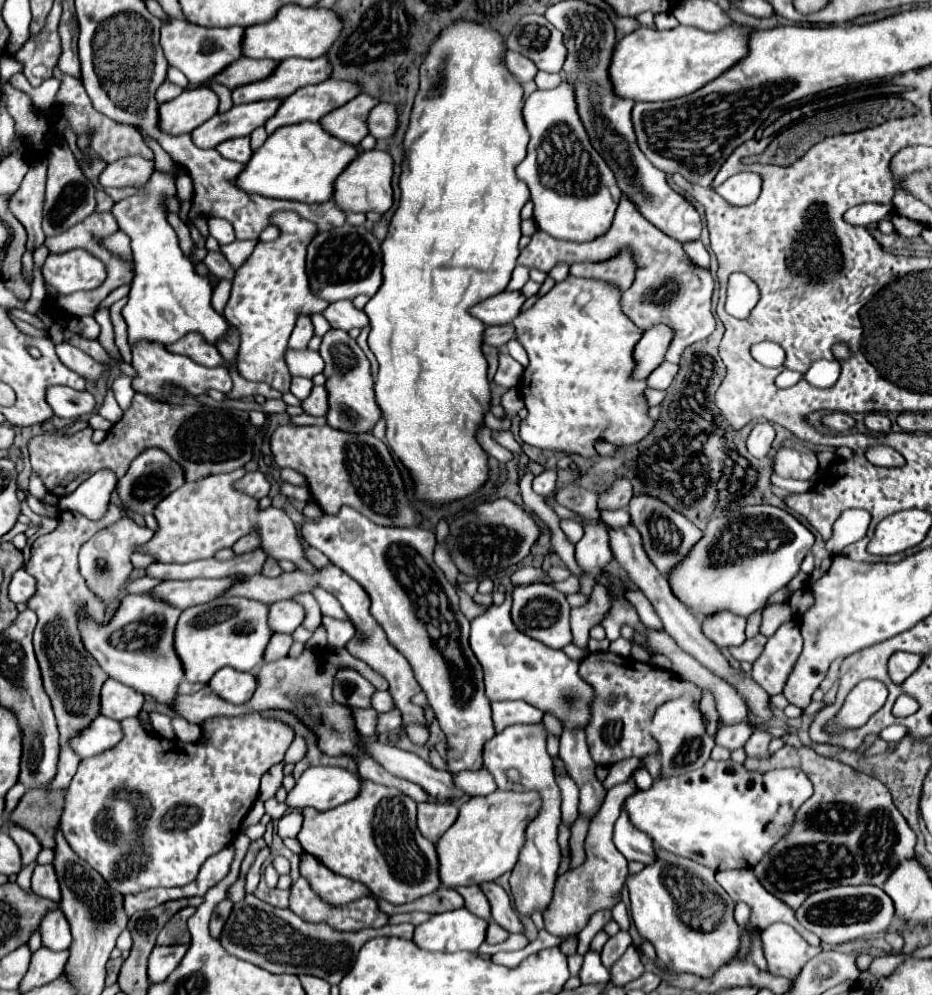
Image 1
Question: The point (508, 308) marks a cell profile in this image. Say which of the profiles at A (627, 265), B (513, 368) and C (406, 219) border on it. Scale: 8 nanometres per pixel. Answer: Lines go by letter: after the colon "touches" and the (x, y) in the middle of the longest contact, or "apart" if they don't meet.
A: apart
B: apart
C: touches (481, 301)

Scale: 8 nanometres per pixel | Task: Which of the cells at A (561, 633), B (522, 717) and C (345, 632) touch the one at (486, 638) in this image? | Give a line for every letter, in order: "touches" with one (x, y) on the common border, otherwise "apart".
A: touches (524, 631)
B: touches (521, 700)
C: apart

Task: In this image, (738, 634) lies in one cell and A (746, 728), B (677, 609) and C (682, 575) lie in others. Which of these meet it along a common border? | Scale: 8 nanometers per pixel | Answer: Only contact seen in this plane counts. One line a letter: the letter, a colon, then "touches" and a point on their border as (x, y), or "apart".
A: apart
B: touches (707, 639)
C: touches (727, 612)

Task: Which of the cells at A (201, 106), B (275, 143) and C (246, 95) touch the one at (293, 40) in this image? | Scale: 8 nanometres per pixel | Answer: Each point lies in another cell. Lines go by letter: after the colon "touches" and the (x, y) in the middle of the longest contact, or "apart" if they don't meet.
A: apart
B: apart
C: touches (302, 57)

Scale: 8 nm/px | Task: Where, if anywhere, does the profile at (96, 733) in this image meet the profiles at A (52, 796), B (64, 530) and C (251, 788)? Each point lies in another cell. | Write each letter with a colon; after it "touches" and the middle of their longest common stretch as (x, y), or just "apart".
A: apart
B: touches (77, 736)
C: touches (109, 747)

